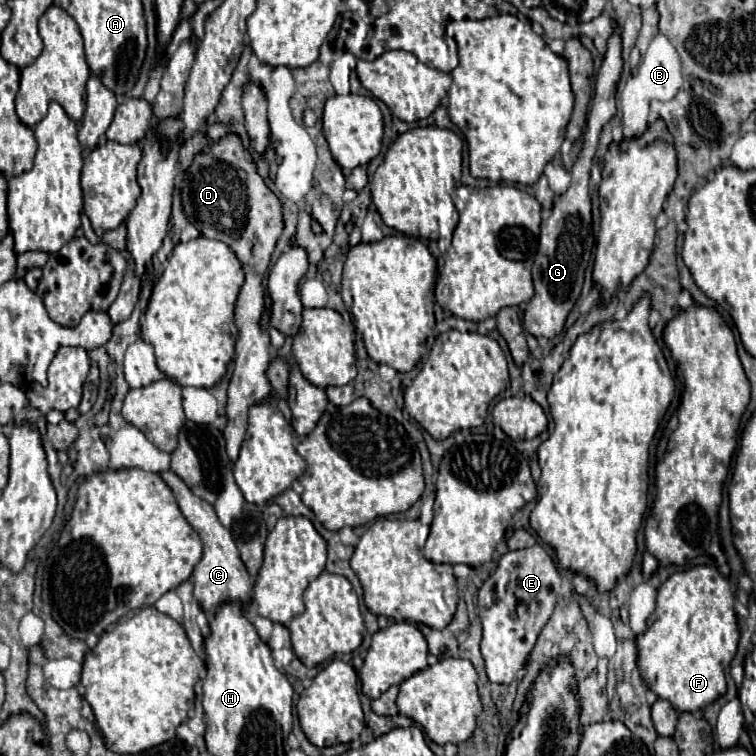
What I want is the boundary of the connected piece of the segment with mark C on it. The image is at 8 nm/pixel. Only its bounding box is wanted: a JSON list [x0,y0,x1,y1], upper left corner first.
[159,469,253,613]

